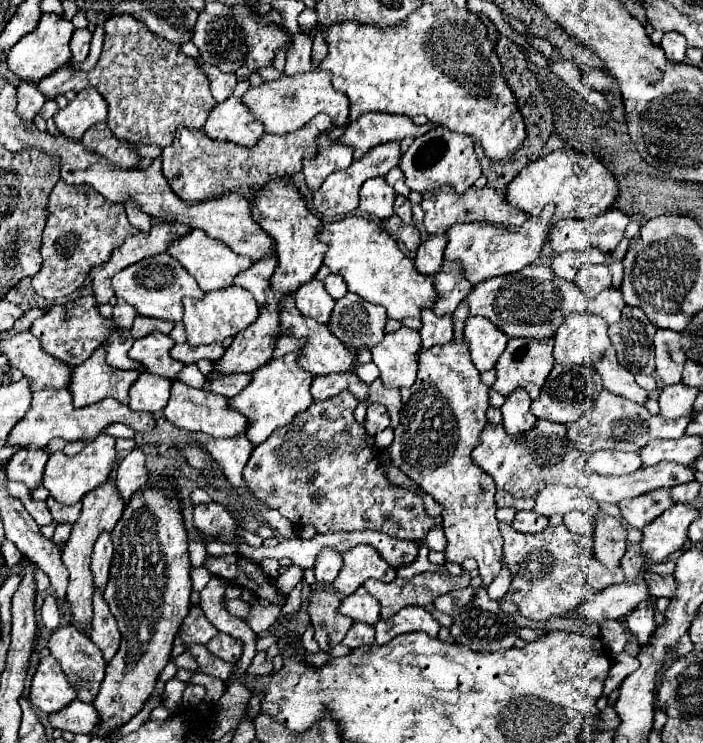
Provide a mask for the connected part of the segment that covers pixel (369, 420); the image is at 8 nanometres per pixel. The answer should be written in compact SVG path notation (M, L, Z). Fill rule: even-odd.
M370 404L367 408L365 429L368 434L378 434L390 424L388 410L382 404Z

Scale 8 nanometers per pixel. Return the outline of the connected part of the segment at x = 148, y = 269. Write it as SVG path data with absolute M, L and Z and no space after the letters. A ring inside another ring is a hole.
M156 254L124 268L112 278L112 288L116 296L124 298L130 306L134 306L138 314L170 322L182 320L182 298L204 298L204 292L196 286L196 280L170 254Z

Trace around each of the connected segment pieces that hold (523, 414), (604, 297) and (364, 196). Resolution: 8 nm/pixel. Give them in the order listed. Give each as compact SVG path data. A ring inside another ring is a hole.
M516 390L506 398L506 402L502 406L504 430L512 438L520 438L528 430L532 430L532 426L536 426L538 418L530 412L530 404L532 404L532 400L524 390Z
M608 288L604 292L600 292L594 300L590 300L588 304L588 312L600 316L606 320L608 326L620 322L620 310L624 308L624 298L620 294L620 290L614 290L614 288Z
M372 178L362 184L360 190L360 210L372 214L378 220L386 220L394 214L394 188L386 184L384 178Z

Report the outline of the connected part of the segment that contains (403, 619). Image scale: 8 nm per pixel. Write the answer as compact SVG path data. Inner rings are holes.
M406 606L398 614L394 614L392 618L380 620L374 628L376 628L376 644L382 646L382 644L388 644L392 638L396 638L400 634L416 632L416 630L422 630L430 638L436 638L440 624L424 608Z

